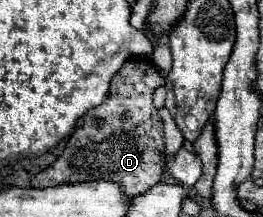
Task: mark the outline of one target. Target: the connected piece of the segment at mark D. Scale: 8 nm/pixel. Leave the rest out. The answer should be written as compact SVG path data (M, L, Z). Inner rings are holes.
M143 55L127 59L121 71L111 79L107 99L81 117L81 123L67 139L63 153L49 169L31 179L31 187L45 189L63 183L73 185L109 179L121 187L125 197L135 197L159 183L161 173L165 171L165 135L161 115L153 105L153 91L163 83L165 77L159 73L153 59ZM123 113L129 113L125 121L121 119ZM95 119L103 121L101 129L95 127Z

